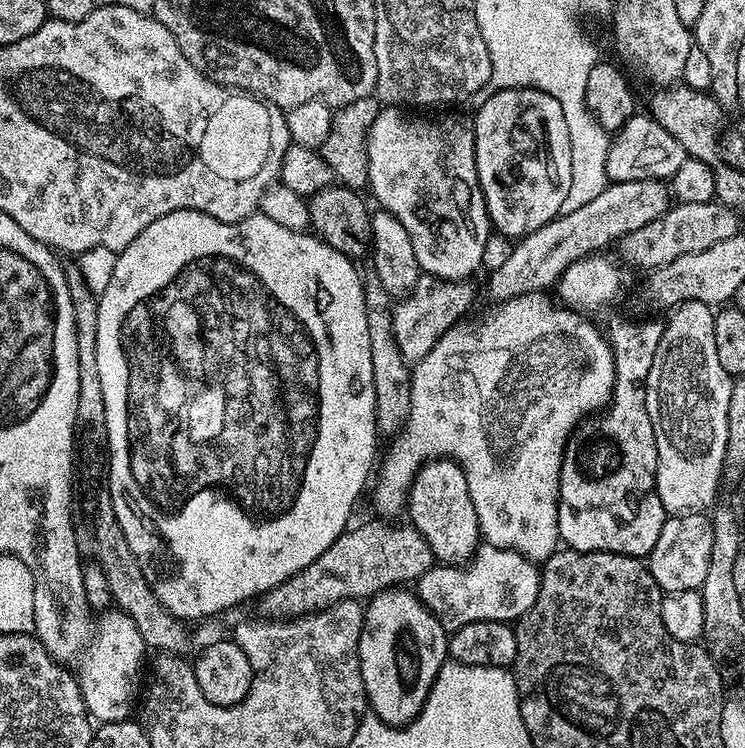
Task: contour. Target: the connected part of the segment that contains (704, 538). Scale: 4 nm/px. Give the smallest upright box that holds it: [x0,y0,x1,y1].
[646,512,713,593]

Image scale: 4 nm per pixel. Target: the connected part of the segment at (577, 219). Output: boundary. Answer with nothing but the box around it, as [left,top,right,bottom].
[488,180,670,301]

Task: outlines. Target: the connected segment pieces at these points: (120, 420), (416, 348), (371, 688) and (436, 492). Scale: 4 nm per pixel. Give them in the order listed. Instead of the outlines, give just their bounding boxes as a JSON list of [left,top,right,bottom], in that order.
[[98,210,378,622],[392,275,476,366],[358,587,449,726],[406,460,482,565]]

